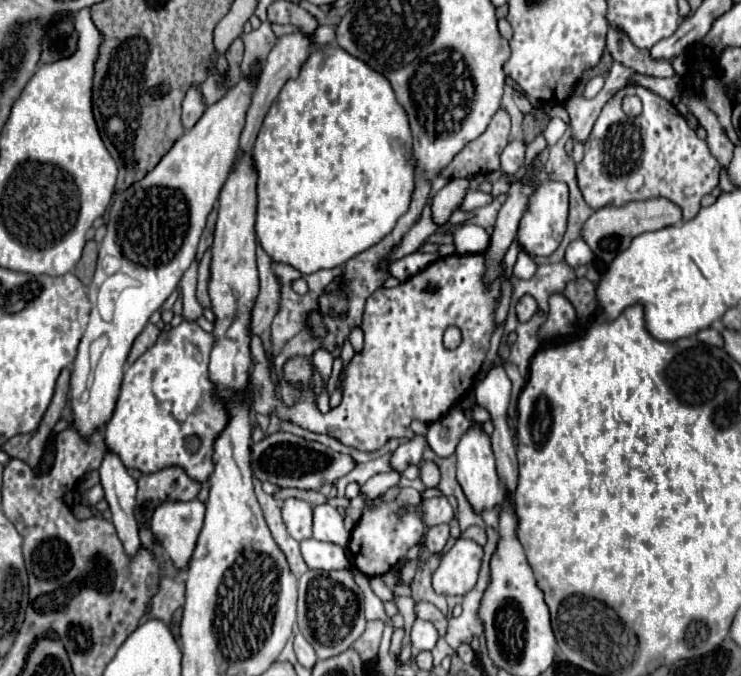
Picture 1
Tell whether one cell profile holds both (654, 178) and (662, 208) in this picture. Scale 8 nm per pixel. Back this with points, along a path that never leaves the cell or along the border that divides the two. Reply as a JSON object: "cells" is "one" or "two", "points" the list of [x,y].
{"cells":"two","points":[[606,207],[623,207],[623,205],[633,201],[649,201],[649,199],[662,197],[669,199],[669,201],[672,201],[681,208],[682,222]]}

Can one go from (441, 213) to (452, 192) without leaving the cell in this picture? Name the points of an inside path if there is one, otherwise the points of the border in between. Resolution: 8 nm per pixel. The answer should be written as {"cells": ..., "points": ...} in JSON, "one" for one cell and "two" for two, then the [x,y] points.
{"cells":"one","points":[[445,202]]}

